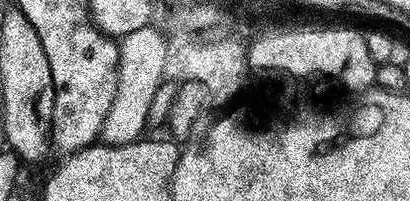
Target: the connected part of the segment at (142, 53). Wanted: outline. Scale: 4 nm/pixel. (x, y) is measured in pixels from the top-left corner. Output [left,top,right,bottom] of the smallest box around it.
[100,26,167,144]

